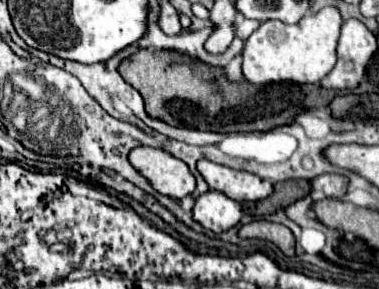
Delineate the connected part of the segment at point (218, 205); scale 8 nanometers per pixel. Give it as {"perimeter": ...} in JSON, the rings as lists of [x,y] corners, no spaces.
{"perimeter":[[[207,191],[199,195],[193,205],[193,219],[213,233],[223,233],[235,227],[241,217],[241,203],[225,197],[219,191]]]}

